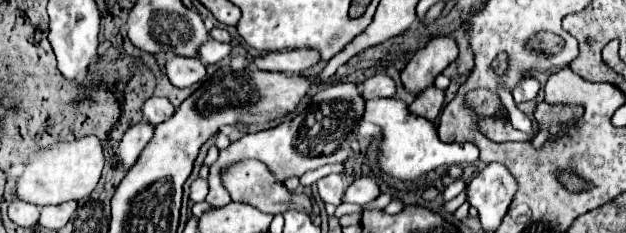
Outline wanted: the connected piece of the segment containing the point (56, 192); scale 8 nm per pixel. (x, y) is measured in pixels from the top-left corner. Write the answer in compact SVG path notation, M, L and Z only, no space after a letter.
M82 137L74 139L70 143L54 143L34 159L26 163L26 169L22 177L16 181L16 197L34 203L38 207L44 205L60 205L64 201L78 201L86 195L90 195L100 179L104 167L104 153L102 143L98 137Z

